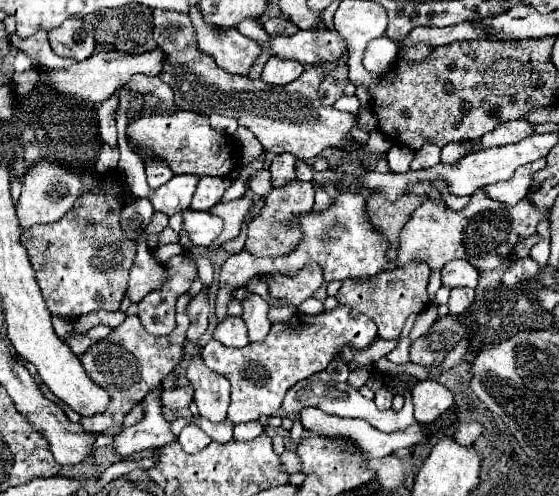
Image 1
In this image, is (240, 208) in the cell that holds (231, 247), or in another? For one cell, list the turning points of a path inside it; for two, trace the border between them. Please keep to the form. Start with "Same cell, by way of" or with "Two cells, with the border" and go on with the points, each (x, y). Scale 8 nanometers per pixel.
Two cells, with the border (221, 246), (224, 242), (235, 239), (240, 234), (243, 225), (246, 223)

